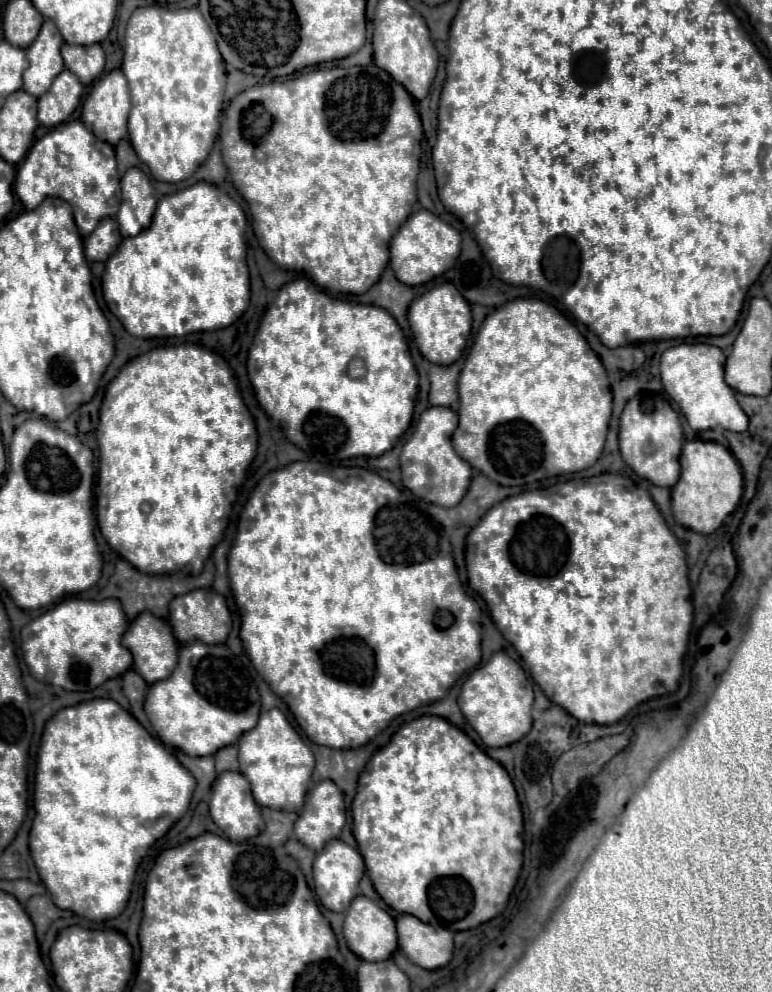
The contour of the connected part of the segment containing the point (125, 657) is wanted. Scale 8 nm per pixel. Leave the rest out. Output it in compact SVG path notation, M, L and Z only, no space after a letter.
M66 599L22 627L24 661L38 681L68 691L90 691L130 669L132 655L122 645L126 627L128 619L116 599Z

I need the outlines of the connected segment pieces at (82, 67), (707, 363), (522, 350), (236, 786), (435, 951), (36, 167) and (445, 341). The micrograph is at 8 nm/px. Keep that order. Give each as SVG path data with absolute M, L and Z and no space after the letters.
M62 45L62 57L66 69L74 71L78 79L88 85L104 71L104 51L100 45Z
M682 343L670 347L662 353L660 359L660 377L666 393L680 405L688 425L696 431L722 427L728 431L746 431L748 417L740 409L738 401L734 399L734 391L724 383L724 353L706 343Z
M514 299L498 307L494 313L490 313L482 327L478 329L474 343L470 347L470 353L464 361L464 367L458 377L458 429L452 435L452 443L456 453L468 461L474 469L490 477L492 481L500 485L528 485L534 481L542 481L552 475L564 475L564 473L574 473L588 469L596 463L596 459L602 453L604 441L606 441L606 431L608 431L608 421L612 415L612 391L606 375L606 369L596 353L592 353L590 345L586 339L580 335L580 331L552 305L538 301L538 299Z
M224 771L214 781L212 799L210 799L210 817L224 831L224 835L230 841L244 841L244 839L254 837L264 831L264 819L262 819L260 807L256 805L254 797L250 793L250 783L238 771Z
M398 915L396 931L398 947L416 965L424 969L438 969L452 959L454 941L452 933L444 927L436 929L412 915Z
M81 120L61 123L32 145L18 169L14 191L28 211L38 207L46 197L68 201L77 229L82 237L86 237L100 219L114 217L120 207L120 175L114 147L108 143L100 145Z
M442 283L414 299L408 309L408 323L422 355L432 363L450 365L462 355L462 349L466 347L466 339L472 329L470 305L466 299L462 299L460 291L452 283Z

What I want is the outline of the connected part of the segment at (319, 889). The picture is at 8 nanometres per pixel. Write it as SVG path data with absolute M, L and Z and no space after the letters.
M332 839L314 859L314 891L320 903L336 913L344 913L350 907L350 901L358 893L358 881L364 875L364 859L358 849L346 845L340 839Z

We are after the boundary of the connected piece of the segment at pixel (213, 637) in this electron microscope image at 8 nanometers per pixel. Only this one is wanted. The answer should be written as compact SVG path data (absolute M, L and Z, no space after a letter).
M194 589L186 595L178 595L170 601L170 617L168 617L172 631L176 635L176 639L184 645L184 643L194 643L194 641L202 641L206 645L216 645L216 643L224 643L230 629L232 629L232 619L230 619L230 611L226 605L226 599L216 593L214 589Z

